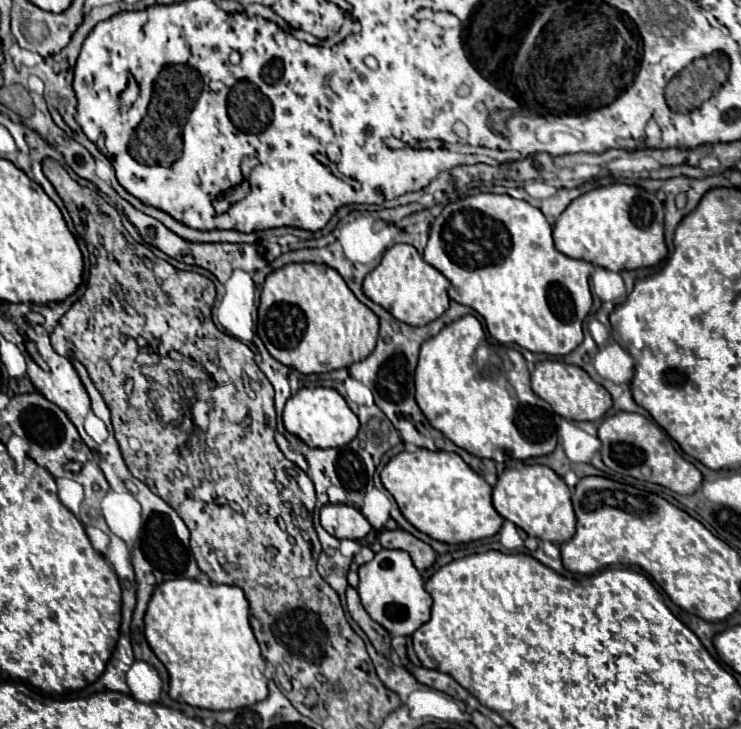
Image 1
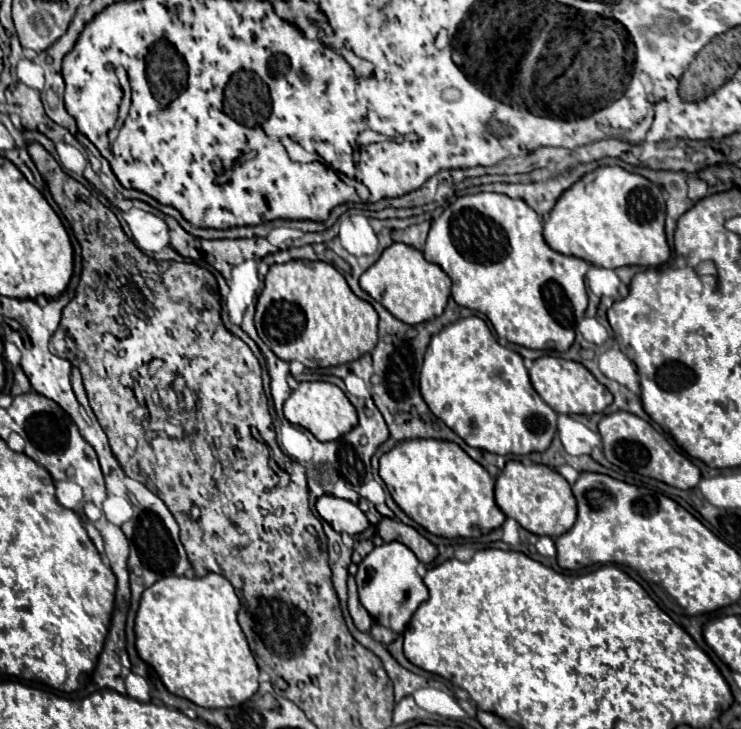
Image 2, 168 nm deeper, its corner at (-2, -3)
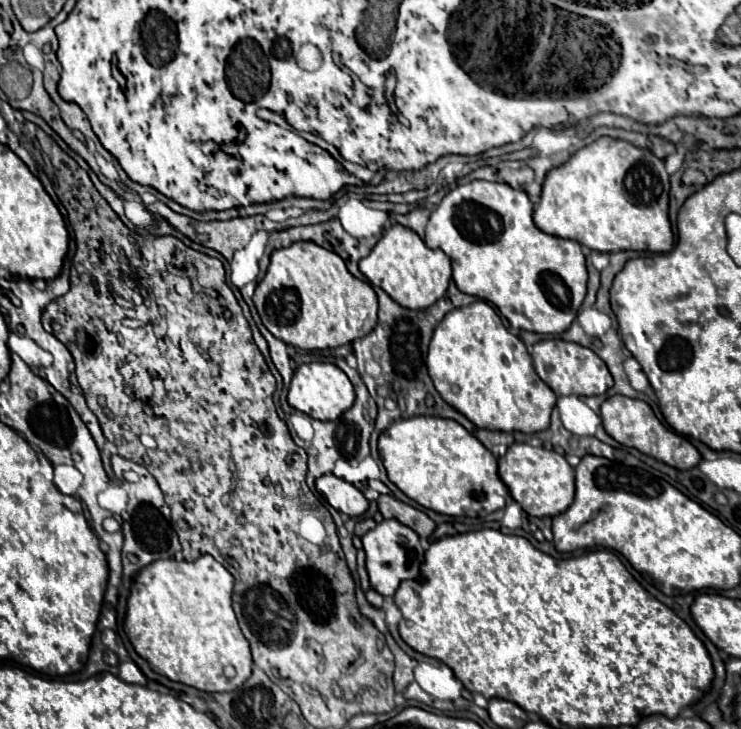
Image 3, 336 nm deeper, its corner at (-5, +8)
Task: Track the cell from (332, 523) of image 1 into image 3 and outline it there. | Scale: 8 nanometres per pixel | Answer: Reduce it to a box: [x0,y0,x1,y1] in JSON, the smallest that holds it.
[315,475,369,517]

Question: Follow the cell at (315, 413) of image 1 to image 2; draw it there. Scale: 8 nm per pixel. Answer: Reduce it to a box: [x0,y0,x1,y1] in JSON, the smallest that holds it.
[284,382,358,442]

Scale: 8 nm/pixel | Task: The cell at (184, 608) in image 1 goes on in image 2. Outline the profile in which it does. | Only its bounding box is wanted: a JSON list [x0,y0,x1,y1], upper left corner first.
[136,572,258,708]

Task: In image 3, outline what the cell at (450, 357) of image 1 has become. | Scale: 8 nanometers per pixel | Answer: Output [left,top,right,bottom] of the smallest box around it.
[427,301,557,433]

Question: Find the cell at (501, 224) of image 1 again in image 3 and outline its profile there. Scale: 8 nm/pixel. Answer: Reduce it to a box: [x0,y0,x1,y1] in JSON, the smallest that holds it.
[425,181,587,335]

